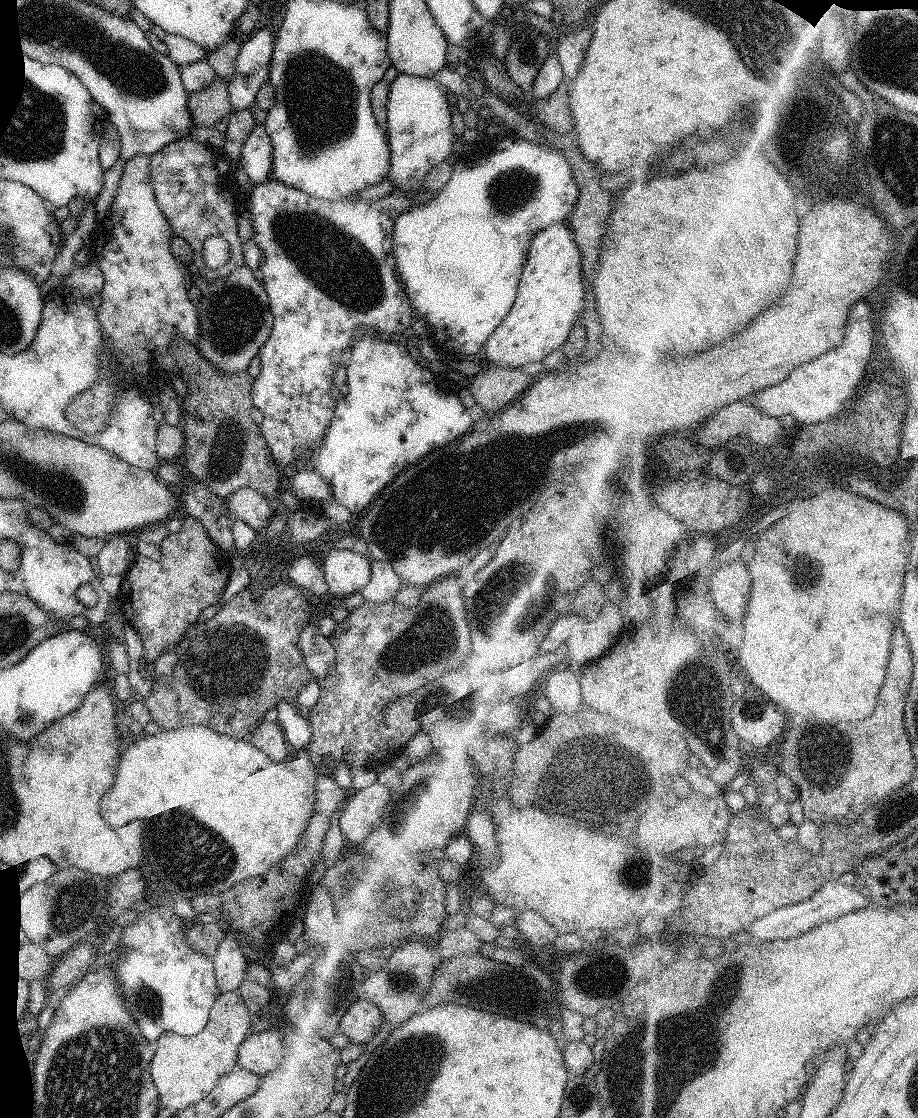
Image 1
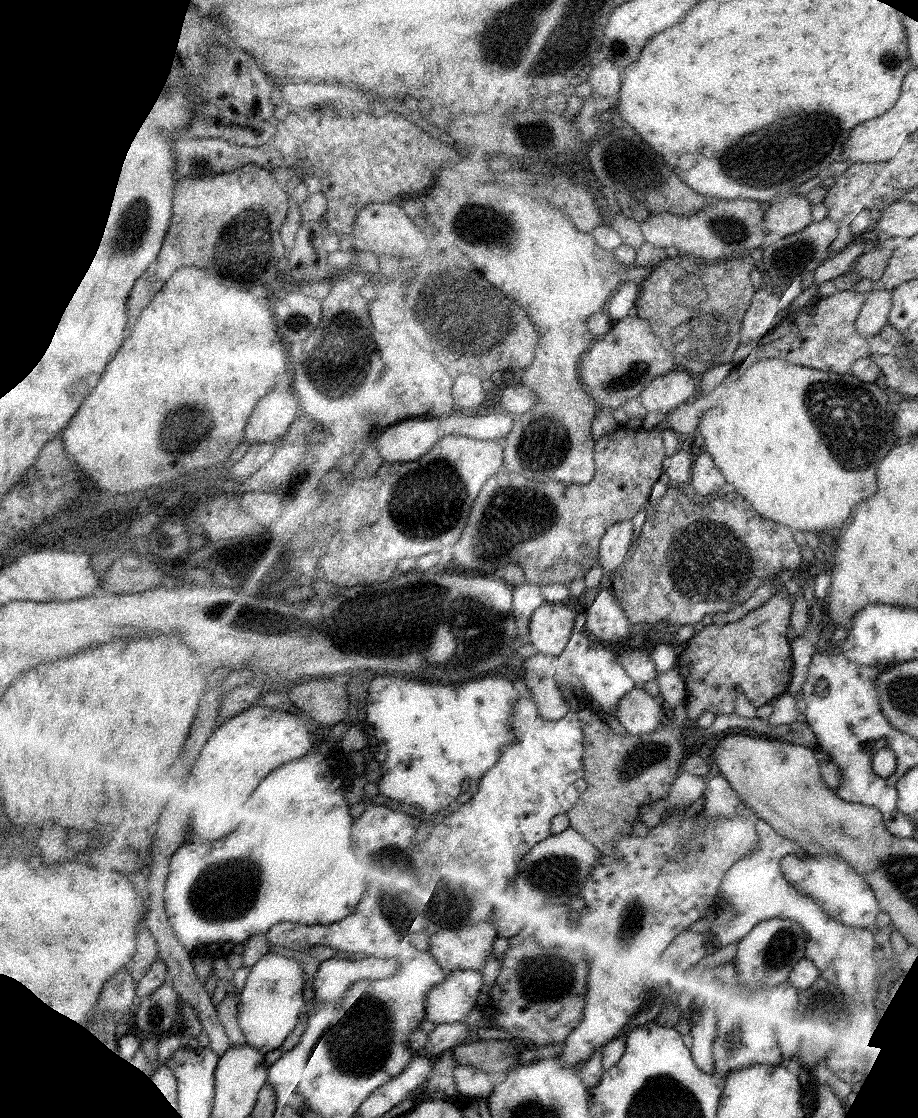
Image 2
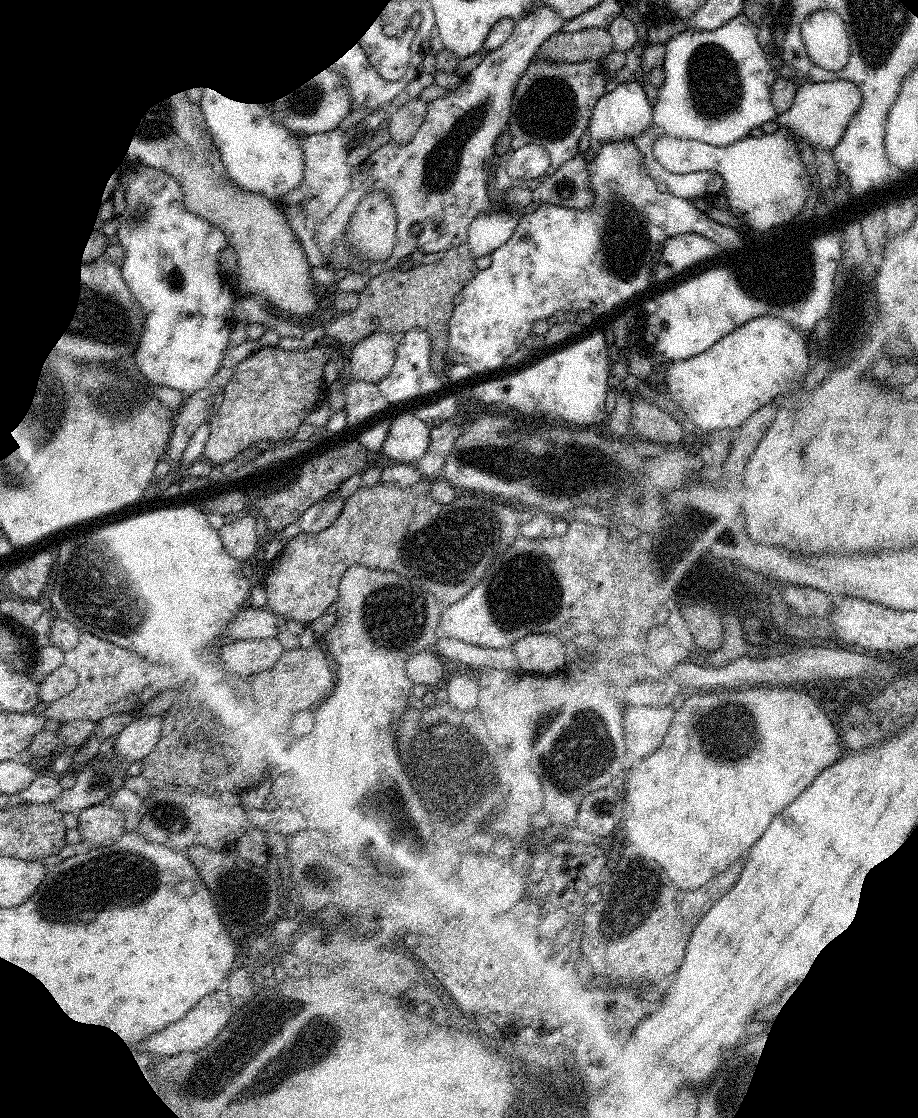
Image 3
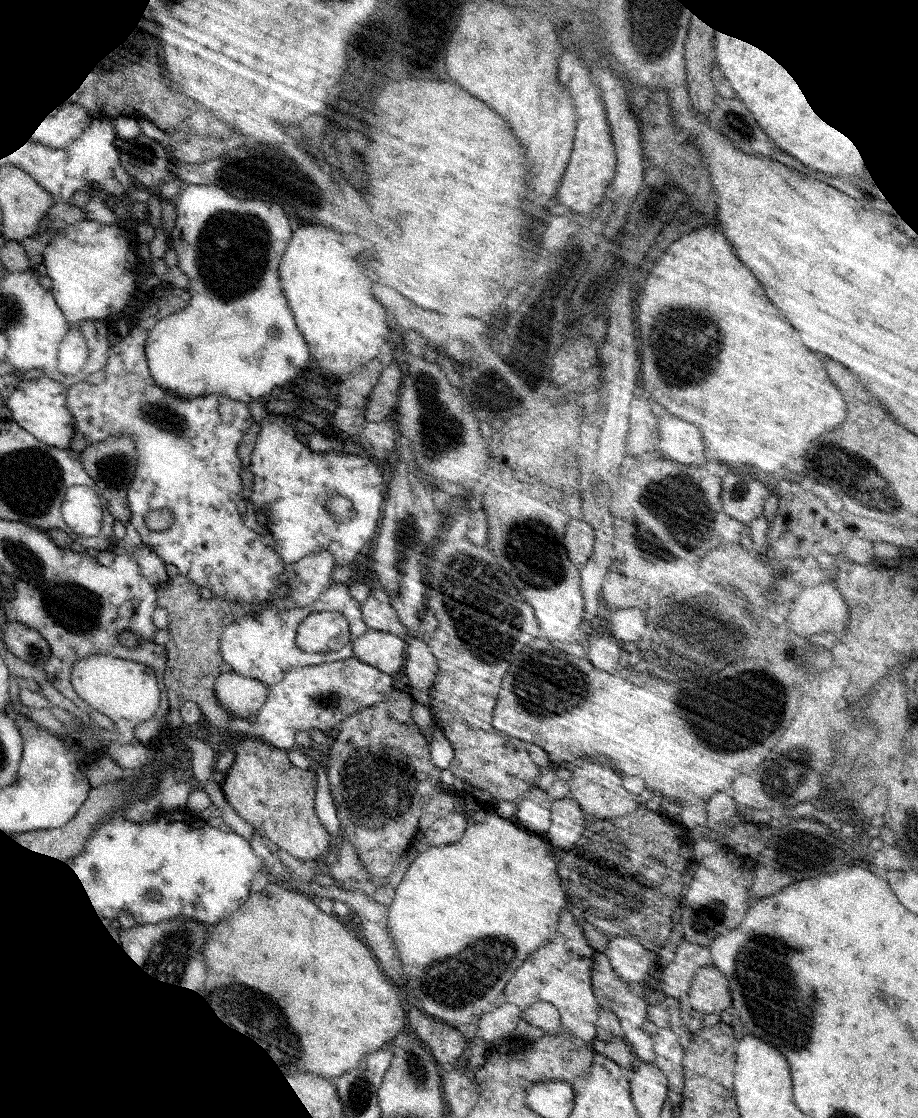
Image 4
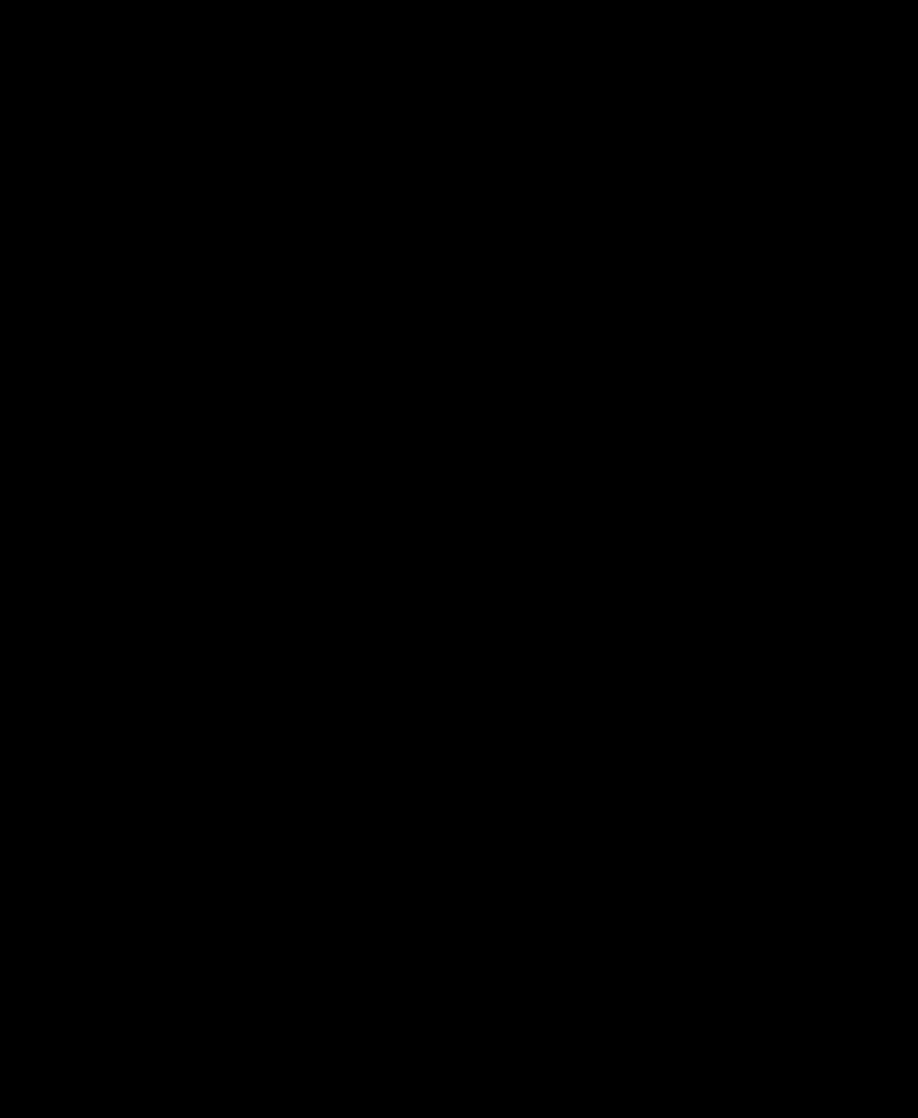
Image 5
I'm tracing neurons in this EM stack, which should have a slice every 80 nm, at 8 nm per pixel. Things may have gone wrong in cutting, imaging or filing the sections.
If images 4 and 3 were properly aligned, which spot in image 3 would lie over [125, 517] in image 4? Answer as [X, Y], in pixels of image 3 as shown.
[530, 211]

